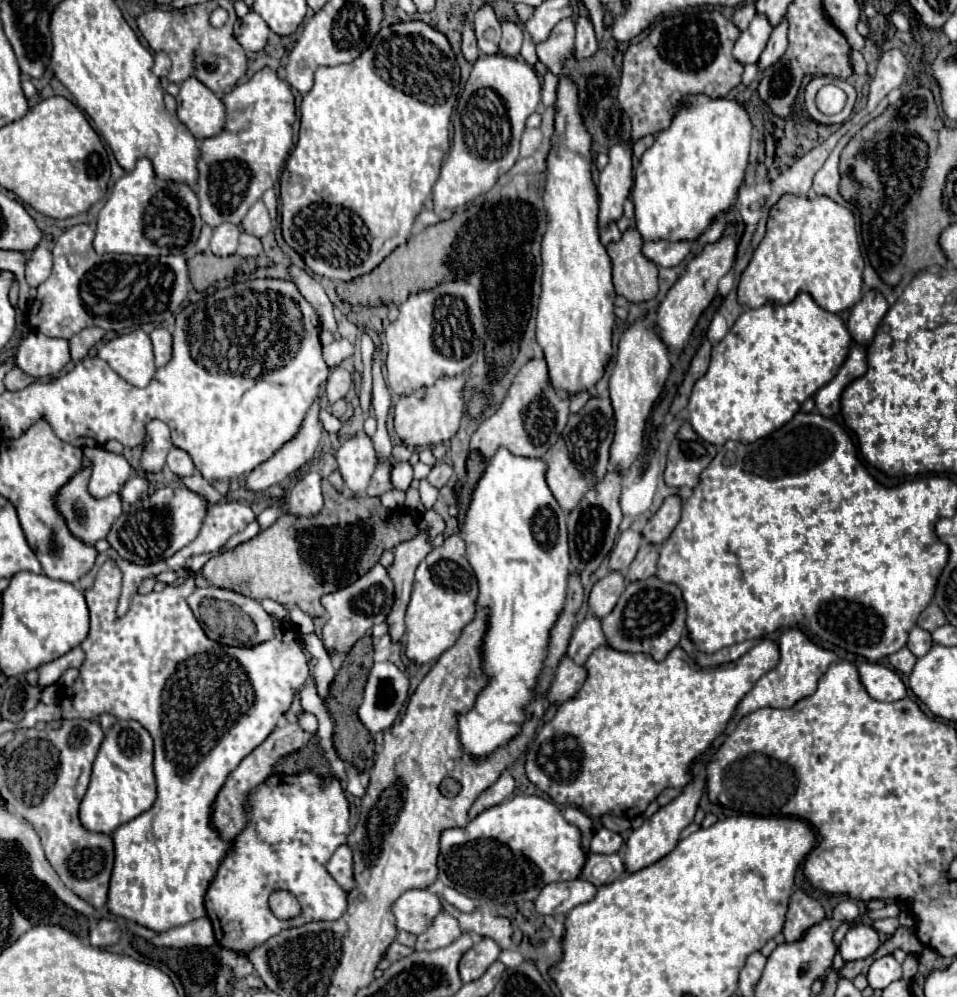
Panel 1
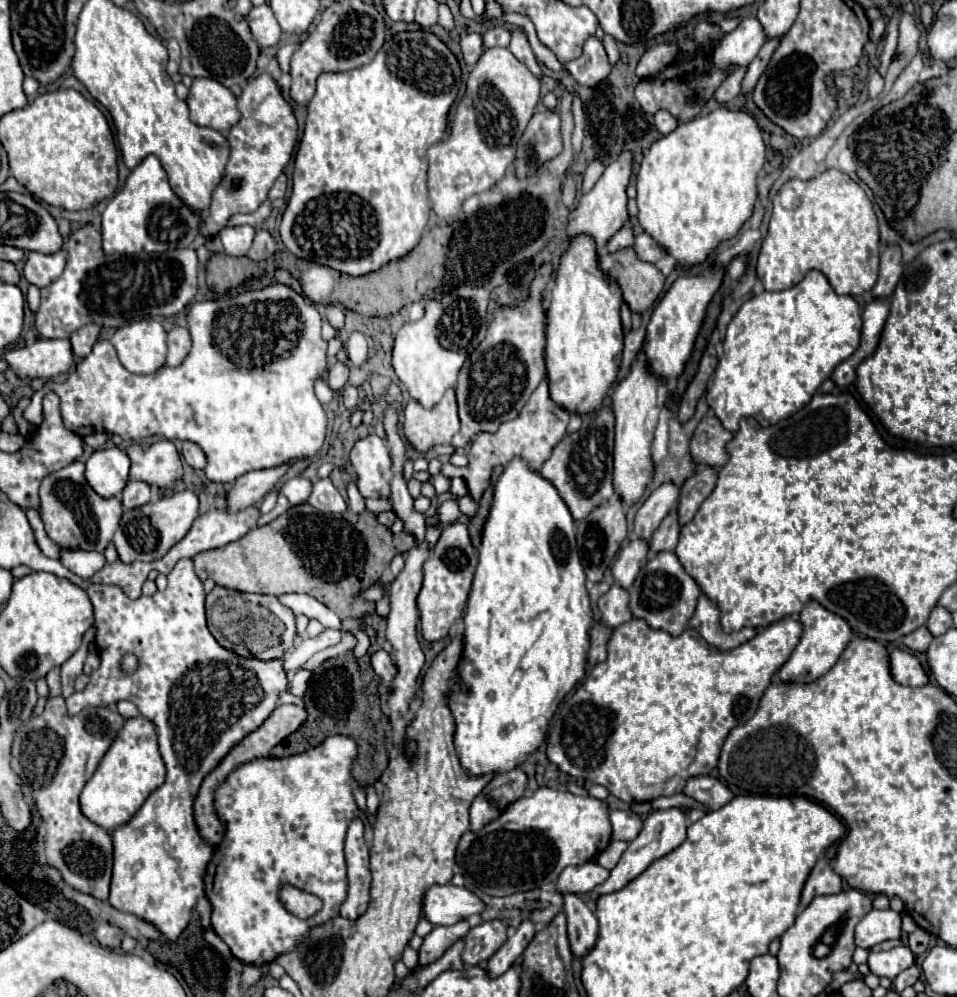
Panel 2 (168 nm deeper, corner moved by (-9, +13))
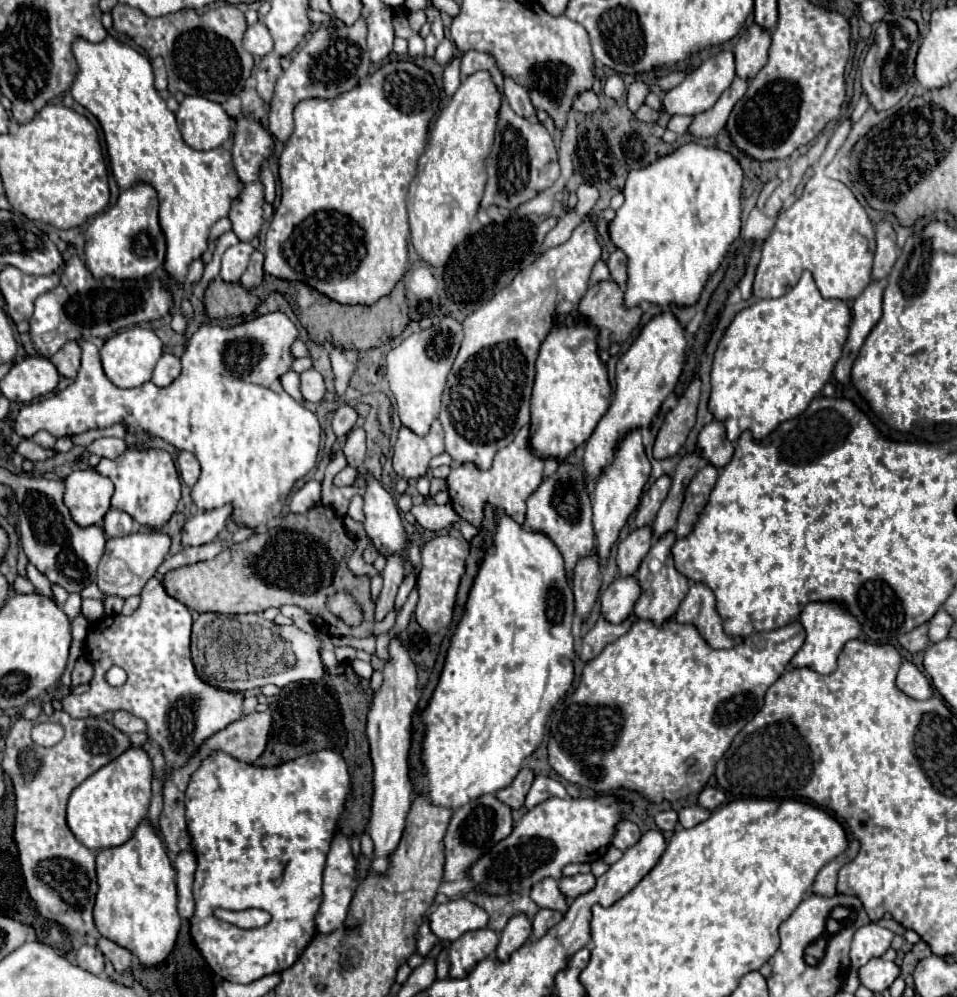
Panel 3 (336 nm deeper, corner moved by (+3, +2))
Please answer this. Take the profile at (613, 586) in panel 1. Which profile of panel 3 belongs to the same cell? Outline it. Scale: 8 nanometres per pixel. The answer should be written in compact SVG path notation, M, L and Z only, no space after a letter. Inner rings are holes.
M651 525L639 527L629 533L625 541L619 543L617 551L617 565L619 565L619 575L633 575L635 569L641 565L643 557L653 545L653 531Z

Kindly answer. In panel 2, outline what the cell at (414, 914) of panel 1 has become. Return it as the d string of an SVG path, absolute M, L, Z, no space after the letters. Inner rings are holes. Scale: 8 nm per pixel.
M433 884L423 896L423 916L431 924L451 926L471 914L481 914L485 904L467 888L453 884Z

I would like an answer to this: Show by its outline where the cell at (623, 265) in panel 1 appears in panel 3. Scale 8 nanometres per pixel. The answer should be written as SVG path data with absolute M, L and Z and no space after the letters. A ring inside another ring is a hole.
M601 281L597 285L591 285L585 293L585 297L581 299L577 313L575 313L575 323L585 319L587 323L591 323L593 327L597 327L599 331L599 349L607 349L611 343L625 343L627 337L631 335L631 331L639 325L641 321L641 309L623 309L623 291L619 289L619 285L615 285L613 281Z

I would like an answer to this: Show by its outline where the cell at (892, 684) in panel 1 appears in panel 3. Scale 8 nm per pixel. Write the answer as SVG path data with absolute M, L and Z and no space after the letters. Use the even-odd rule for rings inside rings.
M905 661L897 673L897 687L913 699L929 699L933 695L927 677L909 661Z

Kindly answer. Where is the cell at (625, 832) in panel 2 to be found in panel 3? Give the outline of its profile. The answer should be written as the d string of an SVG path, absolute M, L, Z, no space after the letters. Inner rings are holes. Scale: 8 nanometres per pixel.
M621 821L619 825L617 825L617 833L615 833L615 839L613 839L613 845L617 847L617 849L621 849L621 851L625 851L625 849L629 849L629 847L633 847L639 839L641 839L641 829L635 825L635 823L631 823L631 821Z

